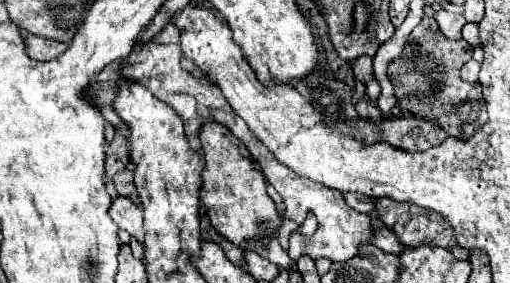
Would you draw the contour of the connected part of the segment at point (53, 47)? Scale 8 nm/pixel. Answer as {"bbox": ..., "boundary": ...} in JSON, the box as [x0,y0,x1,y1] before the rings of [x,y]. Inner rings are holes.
{"bbox":[25,36,67,62],"boundary":[[[27,36],[25,38],[25,46],[27,46],[27,54],[33,60],[41,60],[41,62],[53,60],[61,52],[67,50],[67,44],[55,42],[55,40],[47,40],[47,38],[41,38],[41,36]]]}

